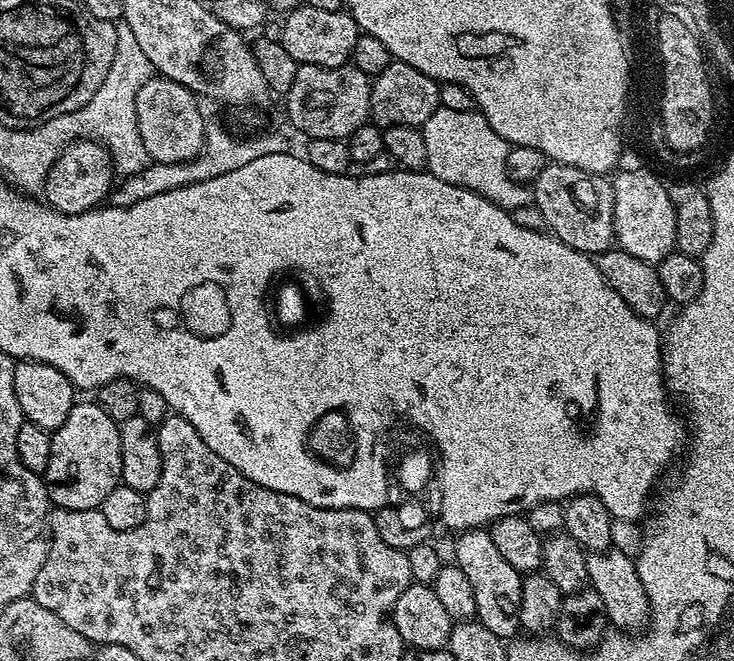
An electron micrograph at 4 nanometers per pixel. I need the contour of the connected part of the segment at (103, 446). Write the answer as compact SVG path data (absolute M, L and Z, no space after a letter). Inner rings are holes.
M77 402L66 422L52 433L50 466L42 474L46 481L48 499L56 508L73 508L76 512L99 509L100 503L121 483L120 430L100 408L99 403Z

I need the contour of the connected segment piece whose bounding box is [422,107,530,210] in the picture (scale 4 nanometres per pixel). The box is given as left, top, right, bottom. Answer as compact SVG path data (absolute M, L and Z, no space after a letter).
M436 108L434 114L426 118L422 131L426 138L427 171L442 182L476 192L497 204L499 208L517 210L527 200L529 203L529 189L523 183L513 181L508 173L508 141L492 129L490 122L480 111L462 112Z

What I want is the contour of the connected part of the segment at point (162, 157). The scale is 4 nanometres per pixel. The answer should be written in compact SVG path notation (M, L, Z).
M154 76L142 86L135 98L139 133L149 159L157 164L183 164L192 160L204 146L207 125L198 106L197 95L173 80Z

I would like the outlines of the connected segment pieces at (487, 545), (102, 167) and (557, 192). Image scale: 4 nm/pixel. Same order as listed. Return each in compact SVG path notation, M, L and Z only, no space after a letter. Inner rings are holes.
M483 527L464 530L459 533L456 540L456 556L454 563L460 567L462 574L474 589L474 606L476 607L475 619L480 621L490 634L501 638L512 638L521 631L520 626L520 595L522 586L520 581L522 573L514 570L506 558L502 558L502 550L494 546L491 531ZM515 632L517 632L515 634ZM512 636L512 637L508 637Z
M77 140L69 144L52 164L48 177L44 179L42 196L63 216L82 214L103 205L109 199L114 187L112 176L114 177L114 164L108 149L94 140Z
M549 163L534 181L534 204L545 220L547 231L575 252L599 254L613 247L614 194L612 180L594 172L583 172L568 164Z

